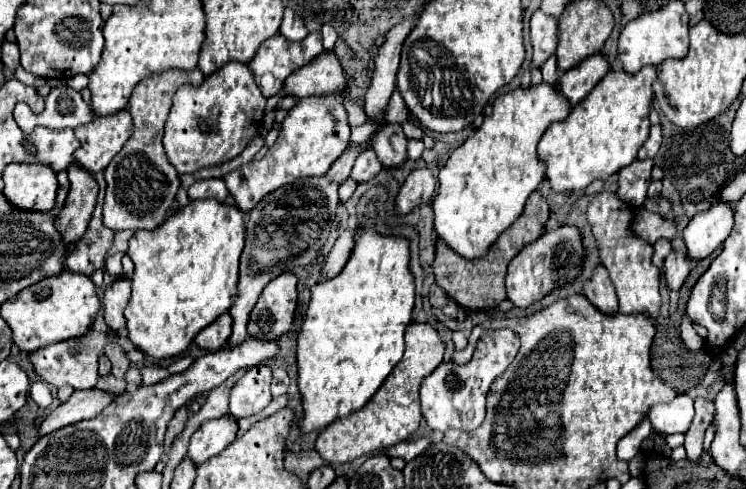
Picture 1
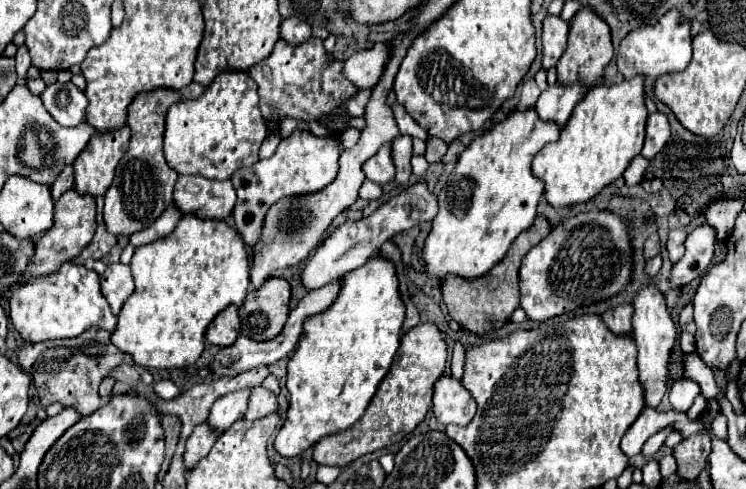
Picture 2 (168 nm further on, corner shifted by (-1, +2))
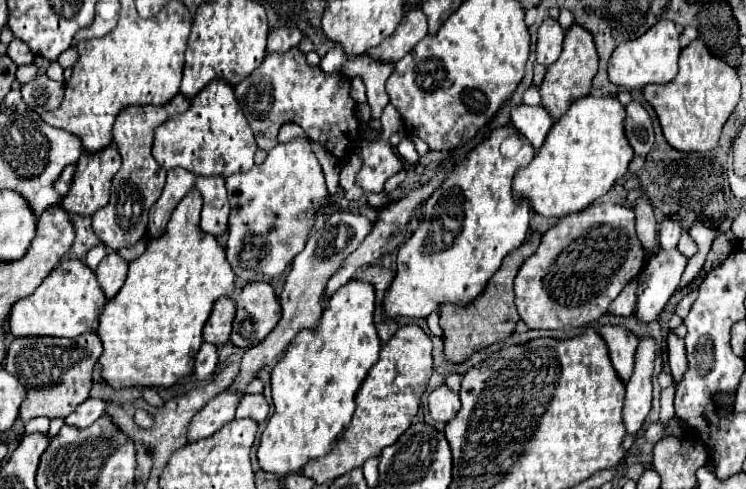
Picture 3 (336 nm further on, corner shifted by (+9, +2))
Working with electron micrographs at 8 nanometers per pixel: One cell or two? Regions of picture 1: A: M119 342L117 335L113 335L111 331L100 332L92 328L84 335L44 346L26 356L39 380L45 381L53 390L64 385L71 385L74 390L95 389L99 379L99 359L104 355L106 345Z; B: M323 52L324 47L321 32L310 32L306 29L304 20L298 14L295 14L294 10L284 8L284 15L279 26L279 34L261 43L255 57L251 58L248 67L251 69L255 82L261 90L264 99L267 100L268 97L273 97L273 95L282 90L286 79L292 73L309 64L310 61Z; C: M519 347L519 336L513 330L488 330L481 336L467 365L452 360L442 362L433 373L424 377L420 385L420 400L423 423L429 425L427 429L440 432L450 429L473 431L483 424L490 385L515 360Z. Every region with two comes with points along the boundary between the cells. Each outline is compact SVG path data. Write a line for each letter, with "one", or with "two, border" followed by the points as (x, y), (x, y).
A: one
B: two, border (309, 31), (303, 38), (296, 41), (279, 34)
C: one

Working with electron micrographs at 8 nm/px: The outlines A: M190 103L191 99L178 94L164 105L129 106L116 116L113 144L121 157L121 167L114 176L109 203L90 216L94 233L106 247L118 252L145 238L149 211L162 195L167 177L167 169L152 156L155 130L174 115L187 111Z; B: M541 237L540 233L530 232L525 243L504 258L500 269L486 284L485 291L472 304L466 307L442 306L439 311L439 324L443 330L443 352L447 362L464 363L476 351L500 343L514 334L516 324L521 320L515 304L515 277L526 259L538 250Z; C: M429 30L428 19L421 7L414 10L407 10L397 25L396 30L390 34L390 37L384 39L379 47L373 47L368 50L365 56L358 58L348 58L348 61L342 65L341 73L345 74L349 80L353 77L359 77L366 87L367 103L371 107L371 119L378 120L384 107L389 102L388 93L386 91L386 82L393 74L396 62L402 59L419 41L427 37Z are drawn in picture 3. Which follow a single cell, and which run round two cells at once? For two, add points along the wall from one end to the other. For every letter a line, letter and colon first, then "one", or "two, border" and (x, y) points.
A: one
B: one
C: two, border (365, 56), (371, 55), (376, 59), (386, 59), (394, 64)

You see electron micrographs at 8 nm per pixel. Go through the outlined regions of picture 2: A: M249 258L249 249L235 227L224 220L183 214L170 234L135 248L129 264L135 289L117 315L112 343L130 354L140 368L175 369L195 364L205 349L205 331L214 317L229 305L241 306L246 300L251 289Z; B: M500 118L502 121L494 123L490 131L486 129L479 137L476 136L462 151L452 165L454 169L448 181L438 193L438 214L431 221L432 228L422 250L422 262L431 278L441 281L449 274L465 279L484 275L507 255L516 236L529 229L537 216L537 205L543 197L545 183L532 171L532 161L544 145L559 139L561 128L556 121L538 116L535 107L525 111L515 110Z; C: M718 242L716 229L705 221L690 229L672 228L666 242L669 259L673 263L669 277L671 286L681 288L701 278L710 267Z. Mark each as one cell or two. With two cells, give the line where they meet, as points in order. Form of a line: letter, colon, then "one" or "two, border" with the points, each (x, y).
A: one
B: one
C: two, border (689, 229), (684, 239), (683, 254), (673, 264)

